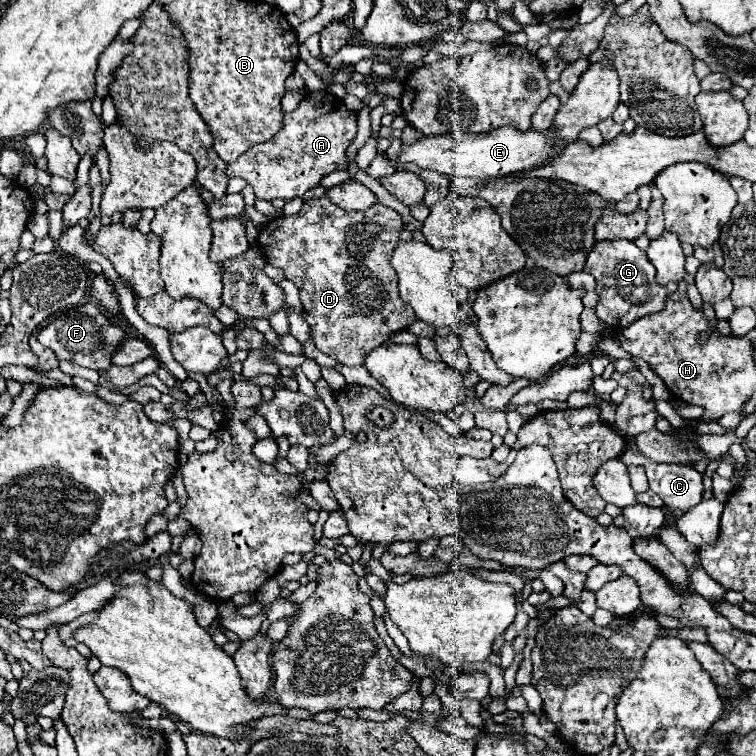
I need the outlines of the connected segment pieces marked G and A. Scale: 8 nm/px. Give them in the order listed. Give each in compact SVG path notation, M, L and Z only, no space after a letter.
M615 240L615 242L595 242L587 256L585 272L593 274L597 280L597 292L601 296L595 314L613 328L629 326L643 314L653 314L663 310L667 300L667 290L655 282L655 268L635 242Z
M327 90L321 92L307 92L305 98L299 102L299 106L283 116L283 130L277 132L271 140L251 146L243 156L239 156L235 162L227 164L227 178L243 178L247 180L257 198L263 200L273 200L273 198L283 198L283 200L291 200L297 196L303 196L307 190L315 188L323 176L327 176L333 170L347 170L347 156L345 150L351 144L351 140L357 134L357 114L351 112L349 108L345 108L343 100L333 96Z

